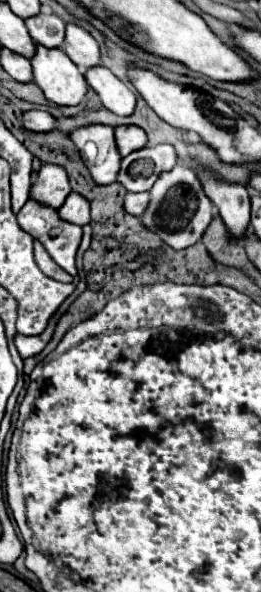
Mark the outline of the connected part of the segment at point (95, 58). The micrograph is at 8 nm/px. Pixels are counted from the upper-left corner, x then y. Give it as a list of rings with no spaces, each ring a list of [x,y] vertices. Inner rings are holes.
[[[66,23],[66,37],[62,41],[62,51],[78,65],[82,73],[88,67],[100,63],[100,49],[96,39],[76,23]]]

